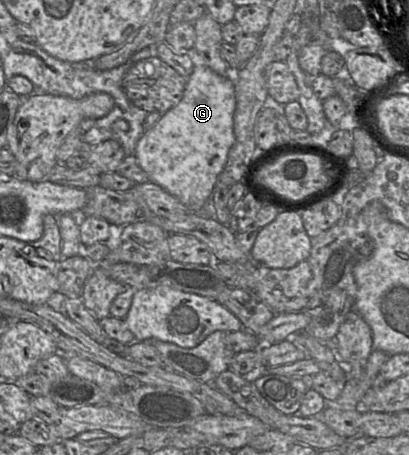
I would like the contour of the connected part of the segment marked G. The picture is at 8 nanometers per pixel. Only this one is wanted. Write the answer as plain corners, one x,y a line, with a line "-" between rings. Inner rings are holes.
196,64
186,80
181,101
144,131
136,145
135,158
151,182
168,191
190,211
205,214
205,205
235,142
235,81
233,76
219,75
204,64

